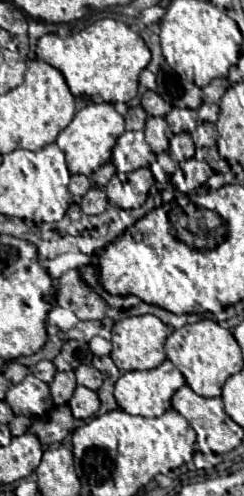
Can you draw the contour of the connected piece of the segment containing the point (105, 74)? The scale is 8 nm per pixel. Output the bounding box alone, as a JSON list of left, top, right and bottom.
[37,19,151,103]

